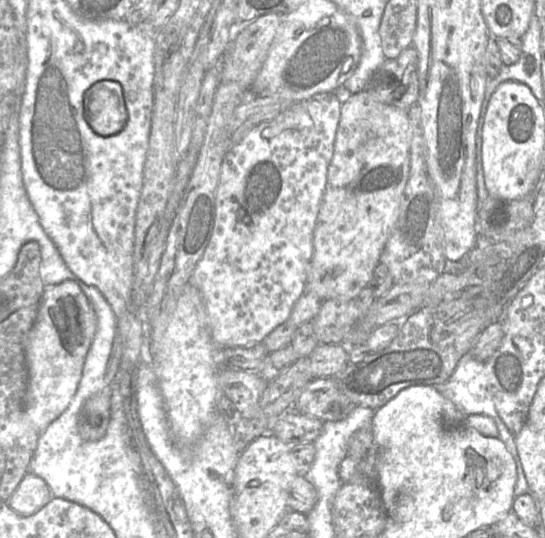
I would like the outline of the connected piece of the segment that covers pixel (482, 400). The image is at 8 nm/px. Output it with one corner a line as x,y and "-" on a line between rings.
469,352
464,354
459,360
454,372
443,386
435,386
439,391
454,402
454,404
466,415
482,414
494,420
499,435
498,438
505,444
507,450
513,456
517,469
517,481
514,489
514,498
522,494
529,493
529,486
523,470
520,457
517,452
515,436
508,430
502,419
499,417
492,398
488,374
484,362
475,359

